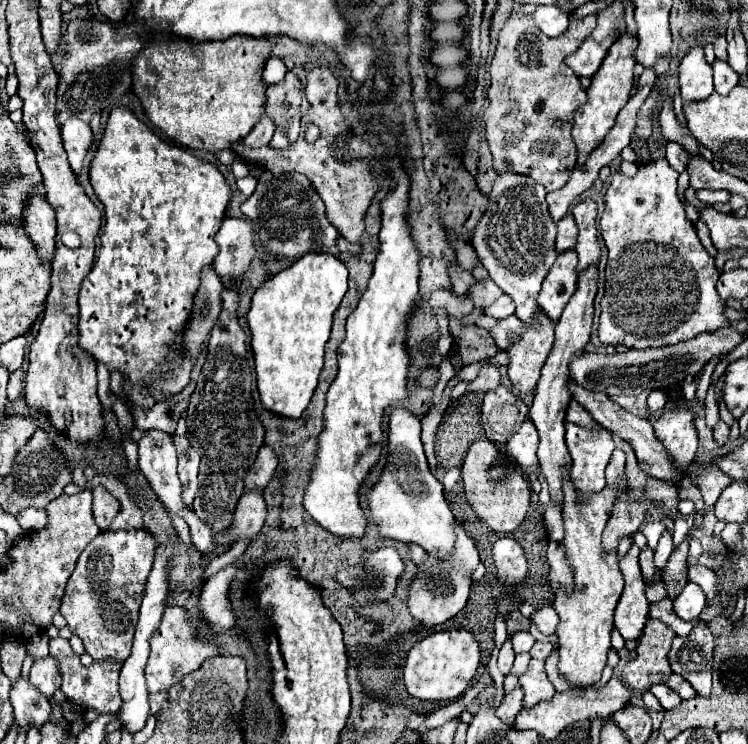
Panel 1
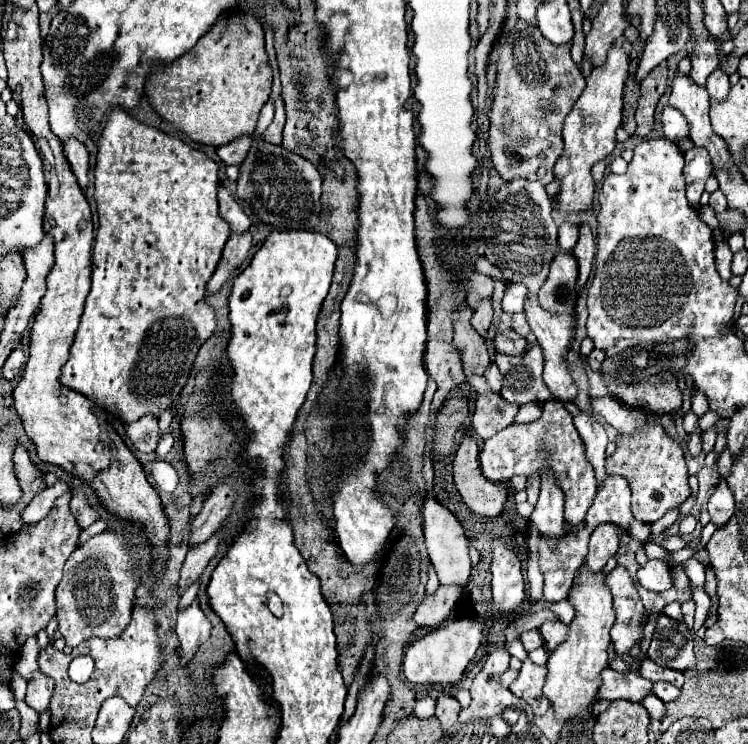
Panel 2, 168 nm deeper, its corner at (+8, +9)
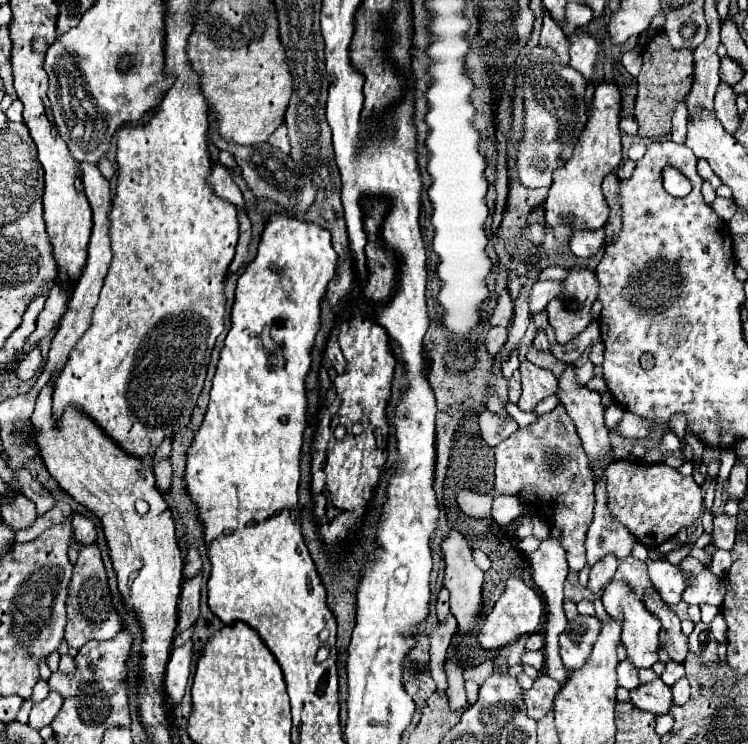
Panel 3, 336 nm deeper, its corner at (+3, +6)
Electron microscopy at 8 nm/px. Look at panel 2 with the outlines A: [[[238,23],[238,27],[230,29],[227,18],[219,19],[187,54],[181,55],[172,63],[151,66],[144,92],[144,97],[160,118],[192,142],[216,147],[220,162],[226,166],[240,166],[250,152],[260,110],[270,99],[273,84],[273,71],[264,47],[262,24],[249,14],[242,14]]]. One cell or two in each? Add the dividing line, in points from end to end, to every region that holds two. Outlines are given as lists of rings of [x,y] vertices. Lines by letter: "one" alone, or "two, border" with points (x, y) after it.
A: two, border (253, 134), (242, 134), (221, 144), (217, 148)

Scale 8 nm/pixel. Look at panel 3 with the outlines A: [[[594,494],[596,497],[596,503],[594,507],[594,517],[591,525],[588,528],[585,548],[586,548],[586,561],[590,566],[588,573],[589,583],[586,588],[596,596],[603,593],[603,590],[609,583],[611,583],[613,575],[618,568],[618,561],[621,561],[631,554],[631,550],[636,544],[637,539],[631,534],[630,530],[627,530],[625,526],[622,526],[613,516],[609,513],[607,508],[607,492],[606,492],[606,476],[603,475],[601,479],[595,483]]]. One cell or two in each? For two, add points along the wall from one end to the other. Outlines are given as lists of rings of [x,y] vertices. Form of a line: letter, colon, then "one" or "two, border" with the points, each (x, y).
A: two, border (617, 561), (608, 554), (601, 557), (590, 567)

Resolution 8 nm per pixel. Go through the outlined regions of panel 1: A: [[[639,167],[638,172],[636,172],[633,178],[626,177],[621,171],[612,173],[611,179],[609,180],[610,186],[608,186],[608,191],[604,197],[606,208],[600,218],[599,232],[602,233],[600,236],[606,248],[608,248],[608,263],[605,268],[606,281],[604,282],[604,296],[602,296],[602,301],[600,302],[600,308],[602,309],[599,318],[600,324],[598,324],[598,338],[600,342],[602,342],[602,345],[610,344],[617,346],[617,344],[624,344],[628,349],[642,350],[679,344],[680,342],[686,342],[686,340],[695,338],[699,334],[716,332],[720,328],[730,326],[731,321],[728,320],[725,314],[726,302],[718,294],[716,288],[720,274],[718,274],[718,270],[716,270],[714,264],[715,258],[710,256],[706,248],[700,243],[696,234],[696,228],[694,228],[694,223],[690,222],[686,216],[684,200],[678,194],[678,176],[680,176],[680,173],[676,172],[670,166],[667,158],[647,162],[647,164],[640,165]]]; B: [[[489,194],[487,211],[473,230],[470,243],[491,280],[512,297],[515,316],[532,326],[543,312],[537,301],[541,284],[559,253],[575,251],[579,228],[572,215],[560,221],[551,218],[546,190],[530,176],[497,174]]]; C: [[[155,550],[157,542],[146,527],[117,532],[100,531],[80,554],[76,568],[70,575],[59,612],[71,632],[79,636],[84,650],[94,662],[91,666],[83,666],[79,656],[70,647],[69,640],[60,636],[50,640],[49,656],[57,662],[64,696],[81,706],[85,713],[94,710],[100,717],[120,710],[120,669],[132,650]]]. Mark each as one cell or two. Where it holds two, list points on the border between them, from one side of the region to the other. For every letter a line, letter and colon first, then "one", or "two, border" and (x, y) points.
A: one
B: two, border (557, 221), (554, 242), (555, 248), (559, 252)
C: two, border (94, 661), (111, 658), (122, 662)

